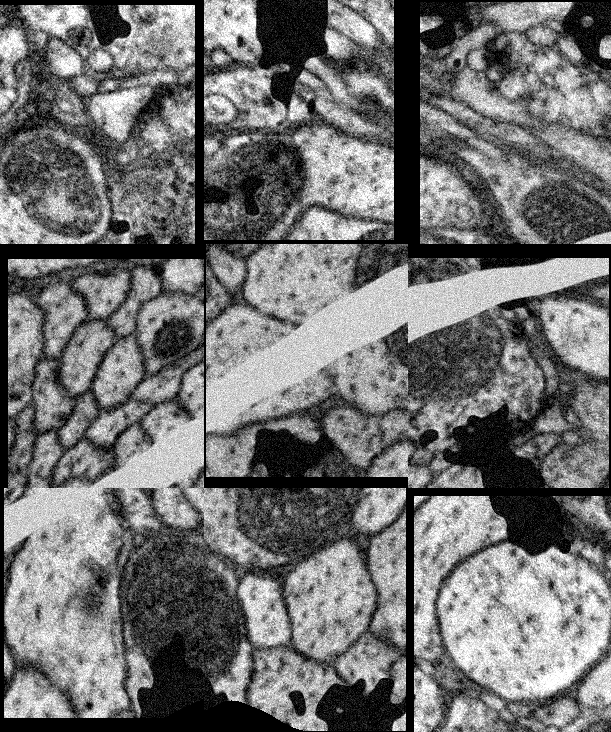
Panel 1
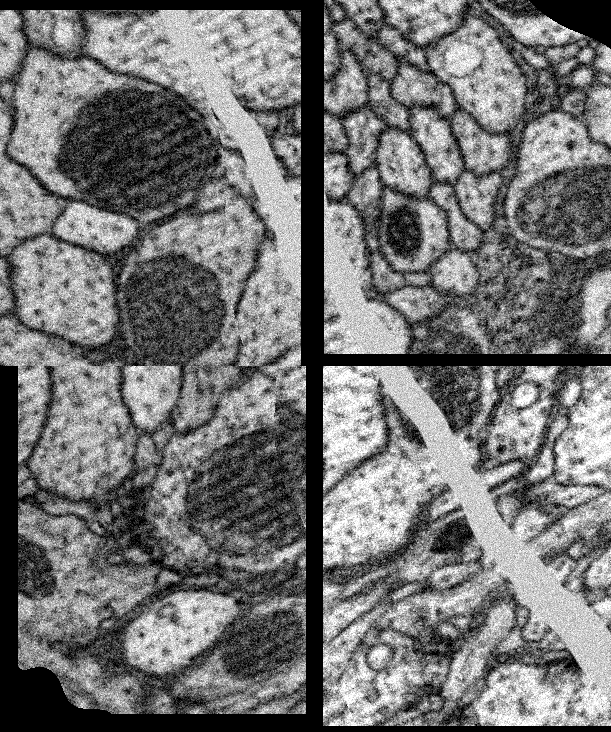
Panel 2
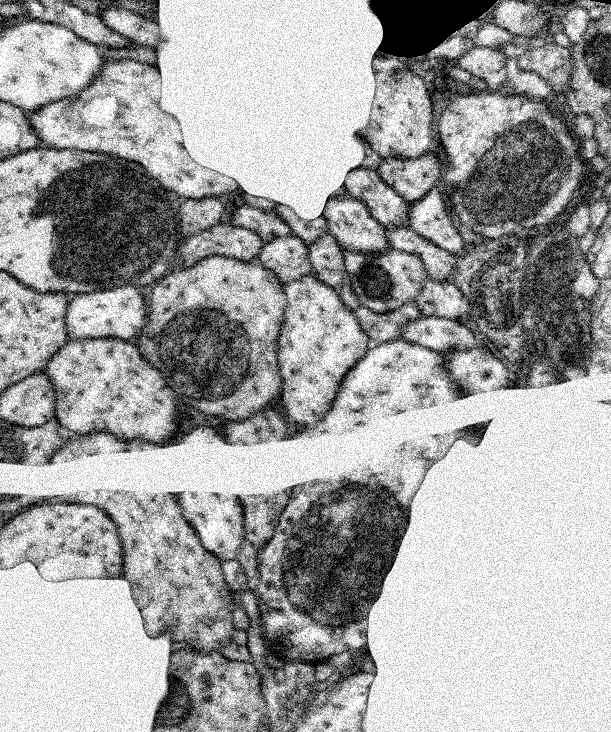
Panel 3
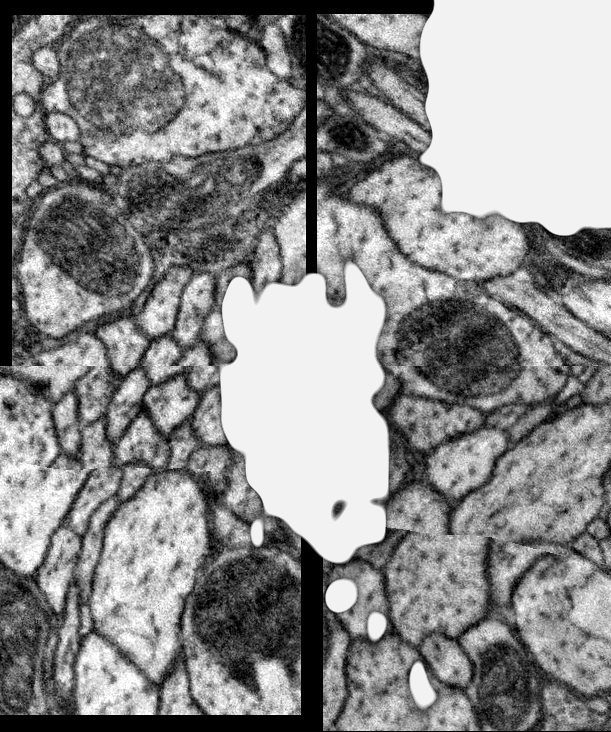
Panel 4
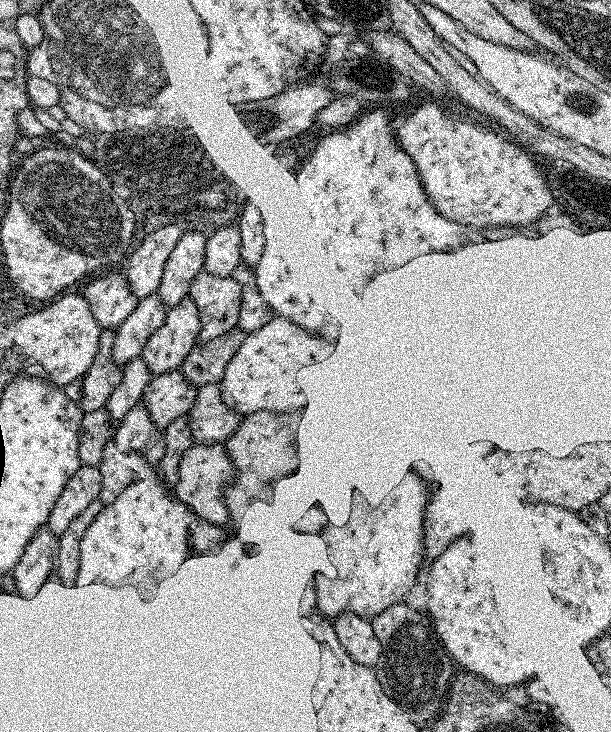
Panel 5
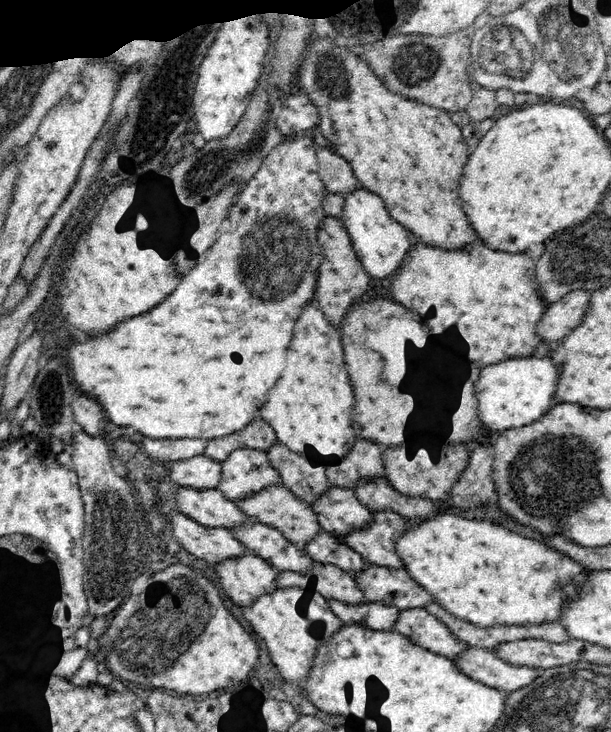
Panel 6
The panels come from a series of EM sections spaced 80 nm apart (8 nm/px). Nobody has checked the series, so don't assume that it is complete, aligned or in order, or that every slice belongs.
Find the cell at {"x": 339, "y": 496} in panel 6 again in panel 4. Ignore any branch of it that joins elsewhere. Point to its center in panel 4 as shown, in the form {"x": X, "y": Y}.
{"x": 168, "y": 404}

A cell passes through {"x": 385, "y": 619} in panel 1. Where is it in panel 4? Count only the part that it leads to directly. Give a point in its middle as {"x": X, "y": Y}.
{"x": 550, "y": 487}

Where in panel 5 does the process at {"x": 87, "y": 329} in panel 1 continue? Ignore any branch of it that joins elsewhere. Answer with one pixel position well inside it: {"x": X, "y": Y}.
{"x": 149, "y": 314}

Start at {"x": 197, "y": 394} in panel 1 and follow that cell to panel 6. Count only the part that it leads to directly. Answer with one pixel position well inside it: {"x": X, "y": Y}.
{"x": 310, "y": 410}

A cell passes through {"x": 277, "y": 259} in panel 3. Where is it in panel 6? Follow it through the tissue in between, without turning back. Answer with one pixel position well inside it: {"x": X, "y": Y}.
{"x": 364, "y": 461}

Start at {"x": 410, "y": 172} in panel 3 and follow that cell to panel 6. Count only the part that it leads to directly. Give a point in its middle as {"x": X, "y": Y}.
{"x": 244, "y": 578}

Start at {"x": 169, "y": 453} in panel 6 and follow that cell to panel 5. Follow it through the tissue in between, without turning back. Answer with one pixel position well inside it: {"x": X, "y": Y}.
{"x": 251, "y": 225}

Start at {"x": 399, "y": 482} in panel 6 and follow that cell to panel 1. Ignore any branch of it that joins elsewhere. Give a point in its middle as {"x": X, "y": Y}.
{"x": 169, "y": 503}

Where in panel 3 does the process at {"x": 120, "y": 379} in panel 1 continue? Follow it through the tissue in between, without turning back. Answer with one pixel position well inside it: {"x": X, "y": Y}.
{"x": 356, "y": 229}

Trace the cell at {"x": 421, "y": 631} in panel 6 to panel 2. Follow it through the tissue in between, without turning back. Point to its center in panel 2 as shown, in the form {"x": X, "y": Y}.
{"x": 359, "y": 1}

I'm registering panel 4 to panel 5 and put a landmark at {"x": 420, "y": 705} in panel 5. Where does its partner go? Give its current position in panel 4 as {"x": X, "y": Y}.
{"x": 510, "y": 710}

